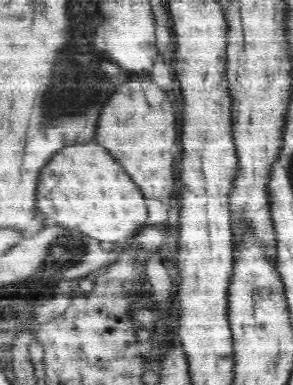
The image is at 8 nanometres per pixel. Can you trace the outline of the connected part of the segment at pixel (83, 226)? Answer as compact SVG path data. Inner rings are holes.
M95 140L62 148L40 172L36 204L56 224L74 228L100 242L115 242L136 234L148 218L142 189Z

